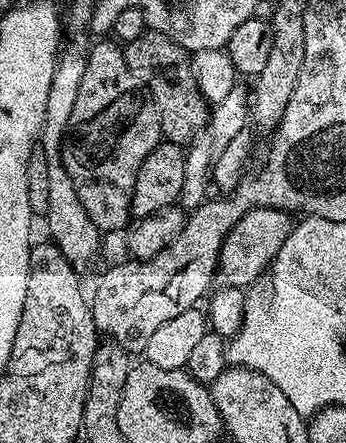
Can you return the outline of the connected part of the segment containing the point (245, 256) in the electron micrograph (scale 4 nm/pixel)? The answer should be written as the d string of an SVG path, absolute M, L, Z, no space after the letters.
M255 207L252 211L246 212L244 216L241 217L240 220L234 225L234 229L230 229L230 233L227 237L224 238L224 244L222 245L222 249L220 250L220 258L218 260L218 275L219 278L224 278L223 282L227 284L229 287L242 287L245 289L251 288L250 285L255 281L256 278L259 277L260 274L267 272L269 268L272 266L272 262L276 259L276 254L282 249L282 245L286 245L286 237L290 237L290 233L292 232L294 226L294 219L289 212L279 211L277 207Z

